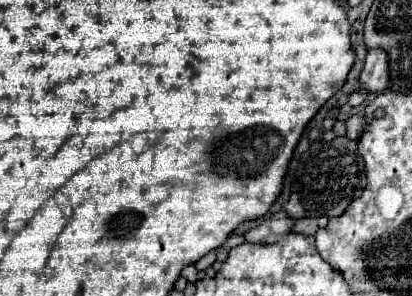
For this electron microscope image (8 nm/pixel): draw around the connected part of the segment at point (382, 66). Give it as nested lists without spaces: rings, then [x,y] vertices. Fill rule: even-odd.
[[[368,51],[360,87],[372,95],[382,93],[390,85],[390,69],[386,67],[386,51]]]

